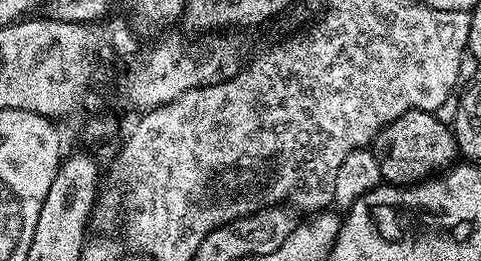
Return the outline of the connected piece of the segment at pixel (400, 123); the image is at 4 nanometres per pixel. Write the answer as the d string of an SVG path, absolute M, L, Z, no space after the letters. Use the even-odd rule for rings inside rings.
M412 109L404 112L403 115L377 133L371 148L379 163L382 178L388 184L413 185L418 181L427 181L430 177L438 176L456 162L459 155L457 140L454 139L452 128L446 122L444 124L438 117L440 116L434 112Z

